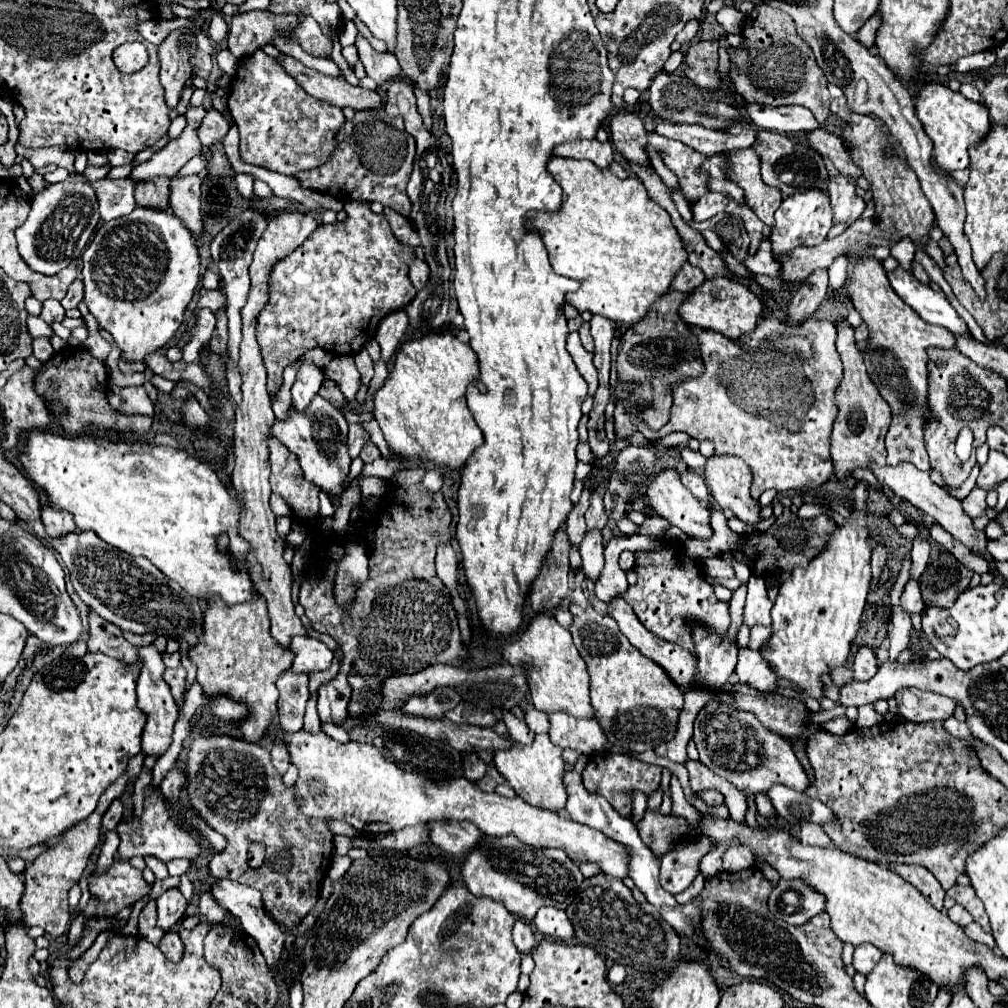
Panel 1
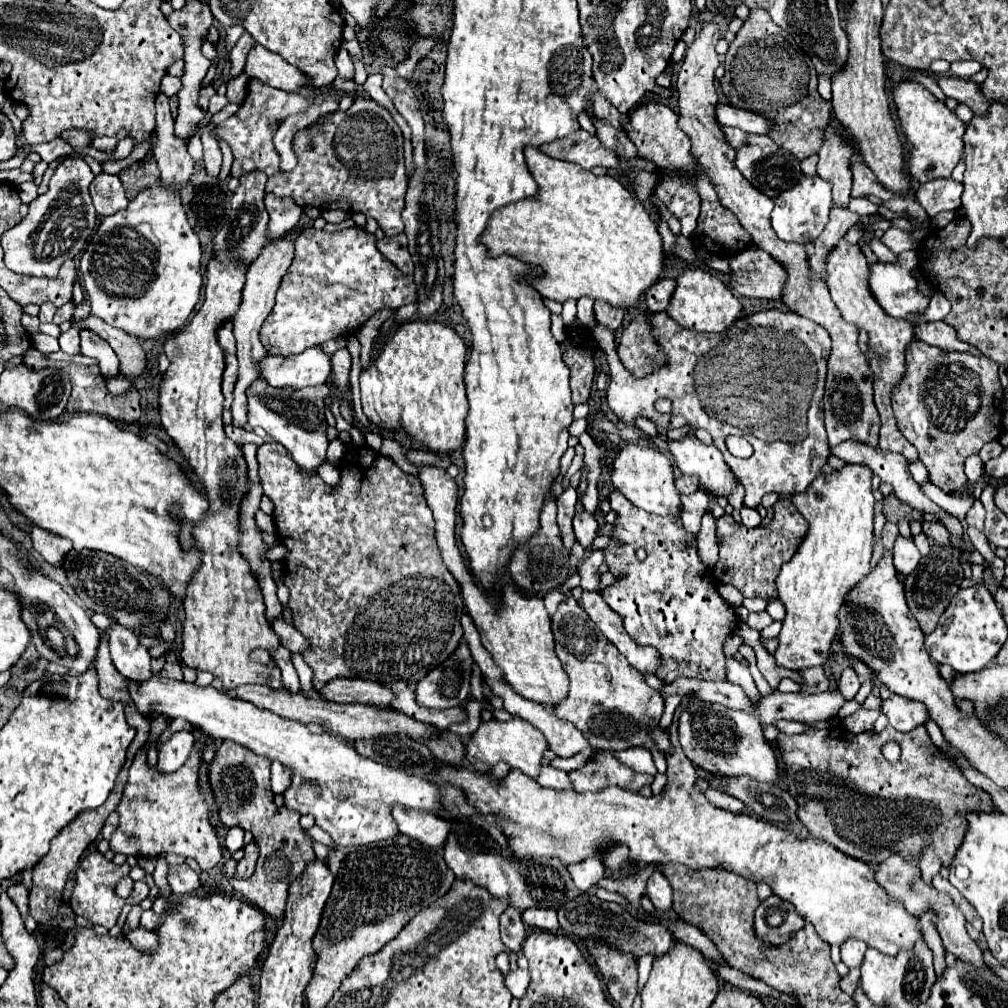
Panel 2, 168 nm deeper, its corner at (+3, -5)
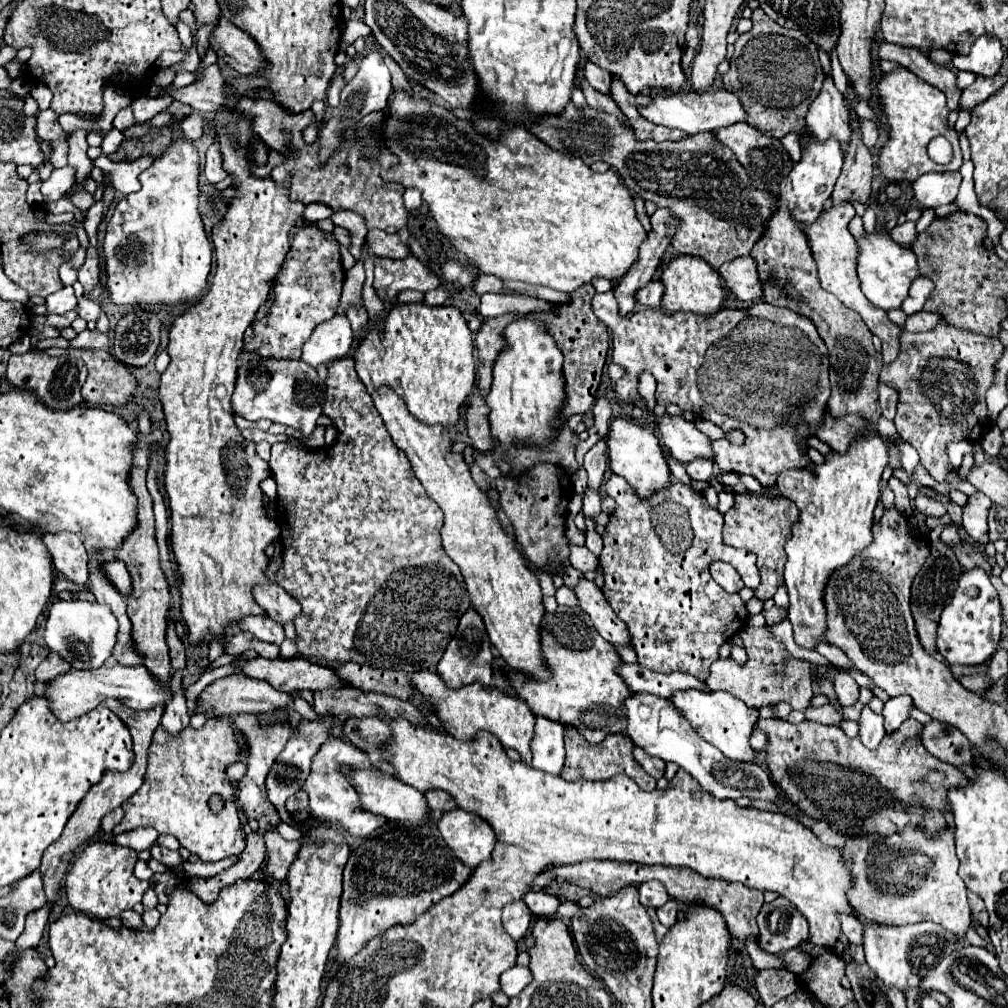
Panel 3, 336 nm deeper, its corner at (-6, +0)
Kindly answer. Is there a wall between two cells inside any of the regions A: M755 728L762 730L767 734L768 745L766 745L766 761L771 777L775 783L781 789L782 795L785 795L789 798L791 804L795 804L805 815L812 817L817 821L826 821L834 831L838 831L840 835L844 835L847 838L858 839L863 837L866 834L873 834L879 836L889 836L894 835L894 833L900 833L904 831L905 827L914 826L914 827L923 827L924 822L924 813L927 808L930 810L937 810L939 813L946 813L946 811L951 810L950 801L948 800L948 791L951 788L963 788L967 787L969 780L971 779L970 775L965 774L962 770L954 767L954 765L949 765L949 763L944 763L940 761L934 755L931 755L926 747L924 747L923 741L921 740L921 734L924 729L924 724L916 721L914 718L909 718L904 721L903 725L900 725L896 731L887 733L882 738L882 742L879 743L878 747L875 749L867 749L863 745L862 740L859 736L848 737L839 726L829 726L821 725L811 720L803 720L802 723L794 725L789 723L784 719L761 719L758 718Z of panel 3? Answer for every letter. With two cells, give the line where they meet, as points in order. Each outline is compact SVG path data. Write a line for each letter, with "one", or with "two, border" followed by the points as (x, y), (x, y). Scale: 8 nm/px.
A: one

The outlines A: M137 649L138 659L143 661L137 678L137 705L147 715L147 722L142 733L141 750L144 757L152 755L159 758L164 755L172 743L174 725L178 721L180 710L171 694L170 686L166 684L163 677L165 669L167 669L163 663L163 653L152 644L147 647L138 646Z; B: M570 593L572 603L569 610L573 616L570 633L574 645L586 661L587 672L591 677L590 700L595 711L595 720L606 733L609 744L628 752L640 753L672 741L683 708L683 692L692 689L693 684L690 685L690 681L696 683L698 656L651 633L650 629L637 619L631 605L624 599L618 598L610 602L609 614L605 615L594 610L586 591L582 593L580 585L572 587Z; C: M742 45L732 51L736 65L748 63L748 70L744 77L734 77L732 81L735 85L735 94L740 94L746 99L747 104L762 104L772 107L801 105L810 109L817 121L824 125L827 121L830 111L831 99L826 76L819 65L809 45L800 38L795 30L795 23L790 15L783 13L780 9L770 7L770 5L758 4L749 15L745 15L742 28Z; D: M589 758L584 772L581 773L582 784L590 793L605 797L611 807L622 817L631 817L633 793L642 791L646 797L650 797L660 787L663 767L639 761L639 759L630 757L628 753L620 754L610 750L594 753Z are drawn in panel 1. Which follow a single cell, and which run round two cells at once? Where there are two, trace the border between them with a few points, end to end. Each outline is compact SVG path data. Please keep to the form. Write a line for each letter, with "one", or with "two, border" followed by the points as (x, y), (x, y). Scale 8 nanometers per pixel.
A: one
B: two, border (609, 613), (617, 623), (622, 634), (641, 652), (655, 660), (665, 673), (684, 690)
C: one
D: one

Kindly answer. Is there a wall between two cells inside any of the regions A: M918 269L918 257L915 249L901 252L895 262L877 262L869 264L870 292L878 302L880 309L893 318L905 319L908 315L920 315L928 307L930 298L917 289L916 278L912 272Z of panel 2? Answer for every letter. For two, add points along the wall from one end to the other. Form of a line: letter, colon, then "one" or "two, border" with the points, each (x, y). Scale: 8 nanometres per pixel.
A: one

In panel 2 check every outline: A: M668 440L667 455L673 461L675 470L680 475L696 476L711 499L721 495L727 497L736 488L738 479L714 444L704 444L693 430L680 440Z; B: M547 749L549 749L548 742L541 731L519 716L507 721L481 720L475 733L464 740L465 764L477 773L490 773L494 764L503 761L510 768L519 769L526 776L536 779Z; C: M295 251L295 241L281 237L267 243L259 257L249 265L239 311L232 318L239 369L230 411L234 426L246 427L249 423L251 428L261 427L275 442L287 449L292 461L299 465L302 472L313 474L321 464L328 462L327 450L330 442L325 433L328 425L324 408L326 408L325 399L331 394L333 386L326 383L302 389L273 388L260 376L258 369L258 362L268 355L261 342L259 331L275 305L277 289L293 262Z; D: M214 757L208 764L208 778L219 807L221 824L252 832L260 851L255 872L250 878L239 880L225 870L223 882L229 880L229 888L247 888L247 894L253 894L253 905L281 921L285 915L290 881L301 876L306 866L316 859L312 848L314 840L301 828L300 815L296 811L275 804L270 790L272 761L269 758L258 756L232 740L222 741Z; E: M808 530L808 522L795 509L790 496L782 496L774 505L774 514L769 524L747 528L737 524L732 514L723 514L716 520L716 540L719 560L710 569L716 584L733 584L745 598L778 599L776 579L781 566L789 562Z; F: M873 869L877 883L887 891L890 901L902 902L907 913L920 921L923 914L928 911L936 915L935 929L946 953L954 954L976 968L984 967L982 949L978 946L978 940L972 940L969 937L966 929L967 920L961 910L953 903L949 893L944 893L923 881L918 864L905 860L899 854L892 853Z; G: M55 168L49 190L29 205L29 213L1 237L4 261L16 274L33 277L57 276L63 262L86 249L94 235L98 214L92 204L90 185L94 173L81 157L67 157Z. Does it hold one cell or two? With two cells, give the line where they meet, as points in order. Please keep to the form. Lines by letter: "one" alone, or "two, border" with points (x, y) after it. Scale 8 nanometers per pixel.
A: one
B: one
C: two, border (260, 377), (245, 390), (247, 404), (246, 420), (248, 422)
D: one
E: one
F: one
G: one

